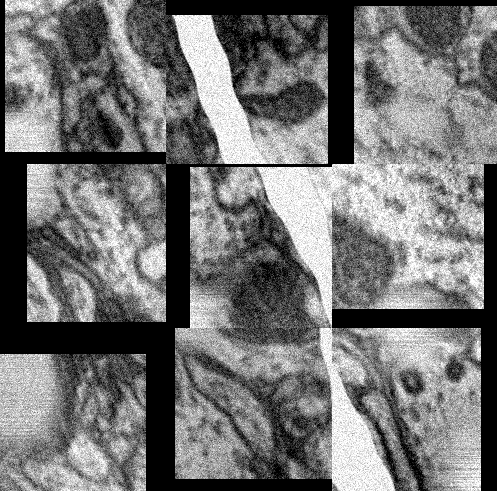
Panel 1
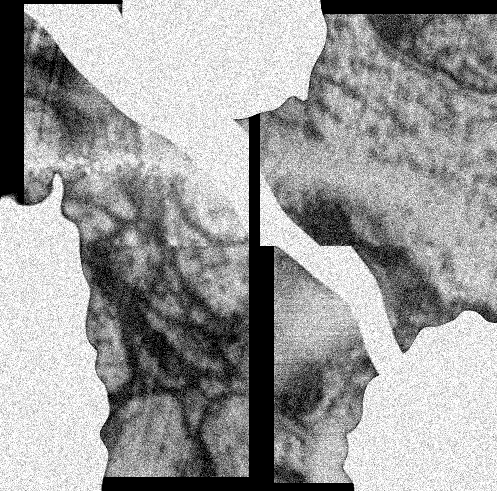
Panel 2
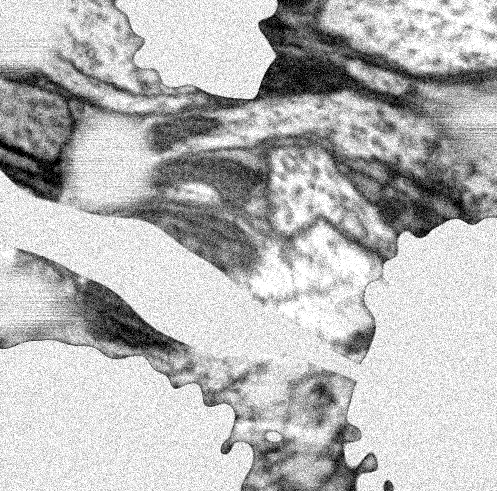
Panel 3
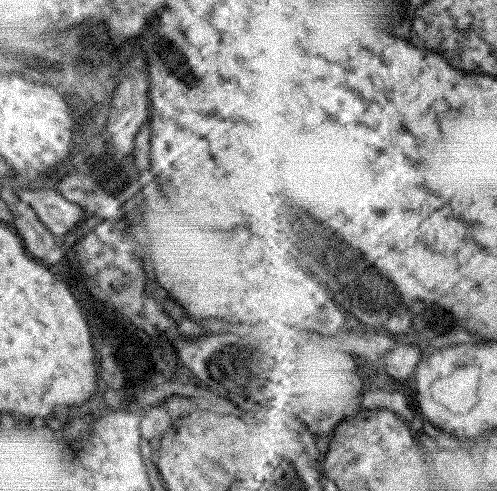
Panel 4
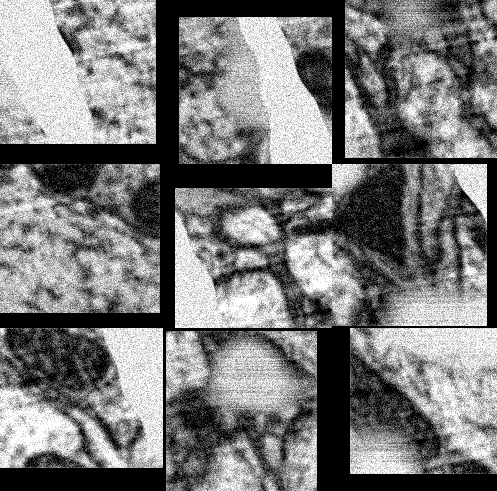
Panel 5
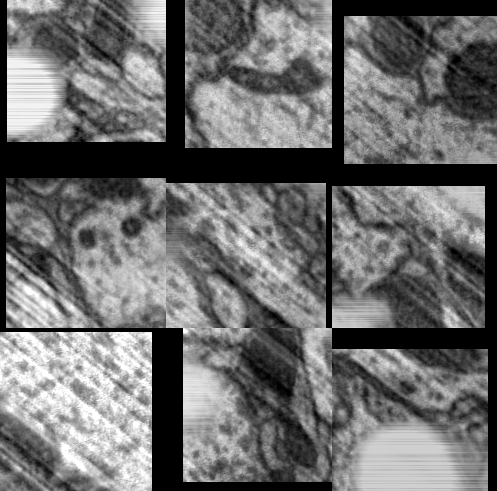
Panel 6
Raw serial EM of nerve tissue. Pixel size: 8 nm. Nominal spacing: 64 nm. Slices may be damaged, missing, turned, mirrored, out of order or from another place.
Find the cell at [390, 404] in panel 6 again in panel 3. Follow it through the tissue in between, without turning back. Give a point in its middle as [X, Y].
[107, 96]

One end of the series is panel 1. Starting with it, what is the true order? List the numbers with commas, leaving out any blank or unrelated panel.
1, 6, 3, 5, 4, 2

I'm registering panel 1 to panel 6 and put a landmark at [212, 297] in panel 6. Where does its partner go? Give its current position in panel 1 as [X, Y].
[63, 279]

